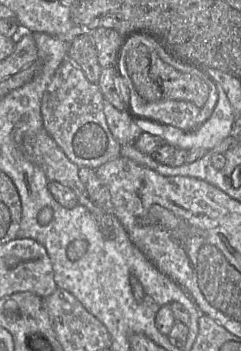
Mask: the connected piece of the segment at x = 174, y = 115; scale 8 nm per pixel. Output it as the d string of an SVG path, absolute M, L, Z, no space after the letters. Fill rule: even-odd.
M135 86L129 87L130 109L137 116L155 119L168 126L183 131L194 131L202 124L199 123L200 108L188 101L166 100L149 103L137 93Z

